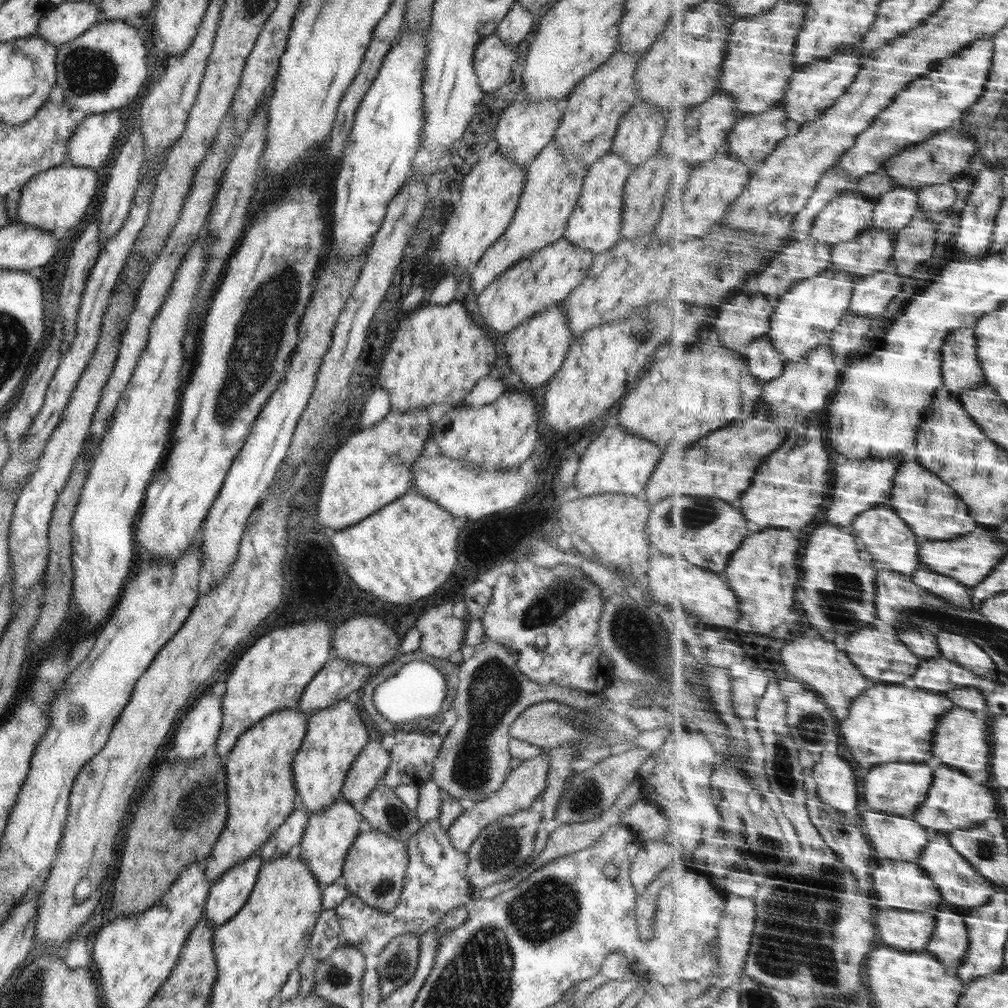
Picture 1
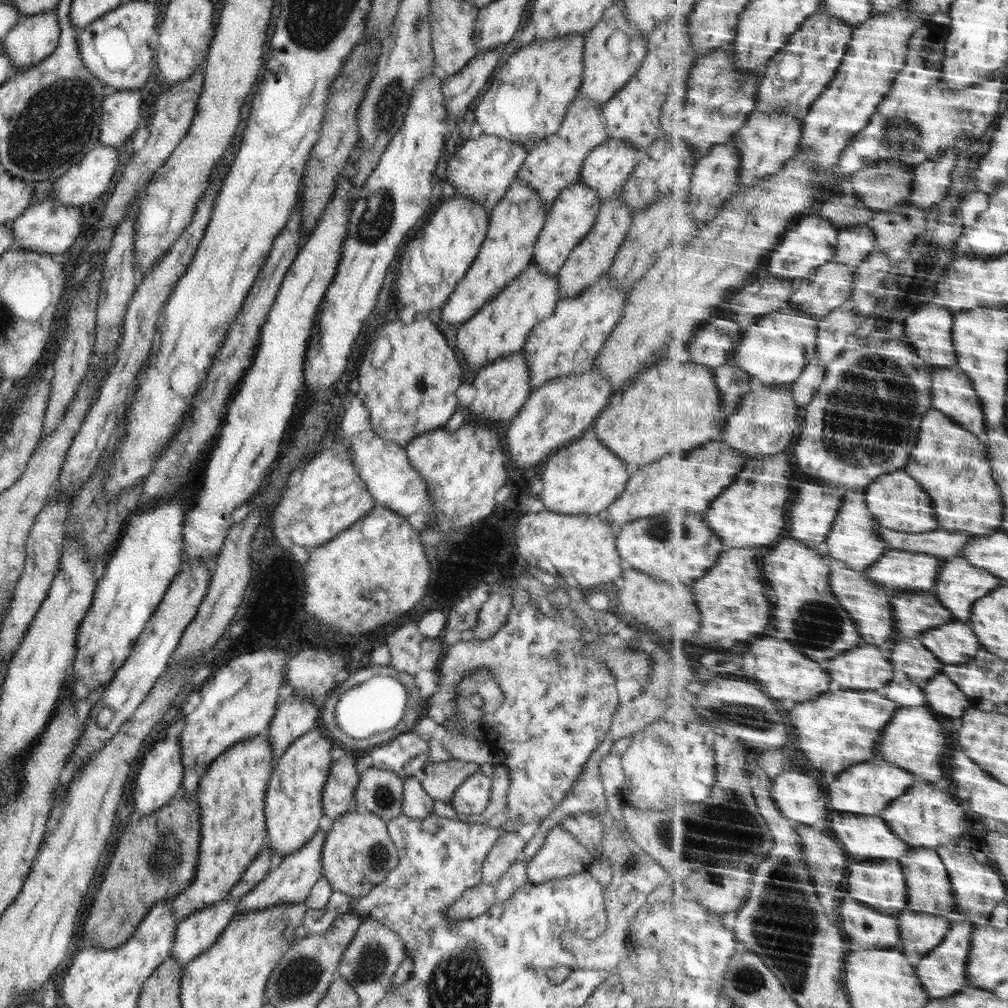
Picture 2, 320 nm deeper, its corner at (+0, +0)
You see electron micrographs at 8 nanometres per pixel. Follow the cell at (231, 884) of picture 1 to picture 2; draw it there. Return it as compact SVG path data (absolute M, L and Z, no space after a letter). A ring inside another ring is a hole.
M228 896L181 919L176 927L170 957L185 966L210 948L230 924L238 903L239 900Z

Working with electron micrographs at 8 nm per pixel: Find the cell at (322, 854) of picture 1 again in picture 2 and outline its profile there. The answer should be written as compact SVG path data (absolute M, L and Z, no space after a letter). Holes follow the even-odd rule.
M326 824L316 834L292 854L278 859L266 876L239 900L235 914L254 912L261 908L270 908L277 904L296 904L303 902L310 894L311 888L322 877L322 845L326 838Z

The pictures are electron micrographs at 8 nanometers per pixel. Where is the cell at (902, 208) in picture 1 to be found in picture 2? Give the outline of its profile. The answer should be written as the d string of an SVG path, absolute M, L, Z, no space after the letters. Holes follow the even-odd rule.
M866 222L856 227L845 228L841 231L839 239L834 260L850 264L852 267L860 266L860 262L866 260L878 246L875 230L871 223Z

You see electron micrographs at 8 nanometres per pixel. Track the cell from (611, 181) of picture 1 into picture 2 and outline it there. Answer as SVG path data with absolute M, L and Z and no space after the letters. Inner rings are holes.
M581 177L561 191L558 198L548 209L547 218L533 250L533 263L537 264L542 274L555 276L568 258L570 251L581 242L594 226L601 207L598 193L582 183Z

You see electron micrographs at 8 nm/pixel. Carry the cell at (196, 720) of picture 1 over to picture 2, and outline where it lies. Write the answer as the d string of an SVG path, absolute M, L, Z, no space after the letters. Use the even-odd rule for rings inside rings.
M178 738L160 740L154 744L154 752L150 750L142 760L142 770L138 770L138 780L134 780L134 808L136 812L148 816L156 812L160 806L168 804L175 796L182 792L183 766L181 761L181 750L178 750Z

